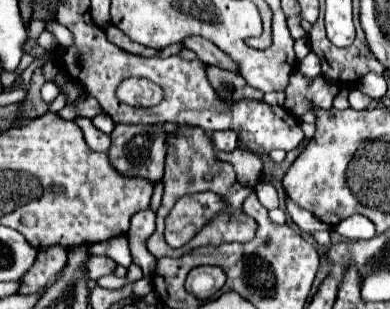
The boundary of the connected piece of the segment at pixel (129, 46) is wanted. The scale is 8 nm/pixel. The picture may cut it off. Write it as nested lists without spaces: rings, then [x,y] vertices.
[[[107,27],[105,29],[107,35],[109,35],[109,41],[113,41],[117,47],[121,47],[123,51],[129,51],[129,53],[135,53],[135,55],[143,55],[143,57],[155,57],[159,51],[157,49],[151,49],[151,47],[143,47],[135,41],[131,41],[119,27]]]

